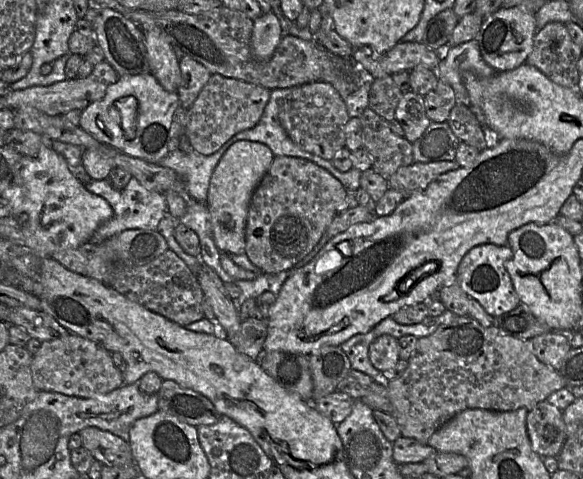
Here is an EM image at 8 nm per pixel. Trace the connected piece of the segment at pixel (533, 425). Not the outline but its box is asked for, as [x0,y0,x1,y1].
[526,401,567,457]

